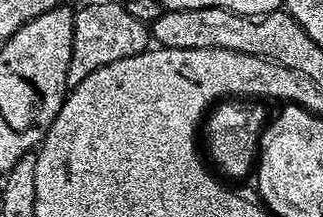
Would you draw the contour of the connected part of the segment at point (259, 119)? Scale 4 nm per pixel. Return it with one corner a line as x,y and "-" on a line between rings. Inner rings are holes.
230,92
223,107
217,107
215,111
194,121
193,125
199,131
199,149
193,151
196,166
202,171
211,171
213,175
223,177
225,185
242,184
248,178
245,176
254,172
258,161
258,145
267,124
265,105
267,99
261,92

